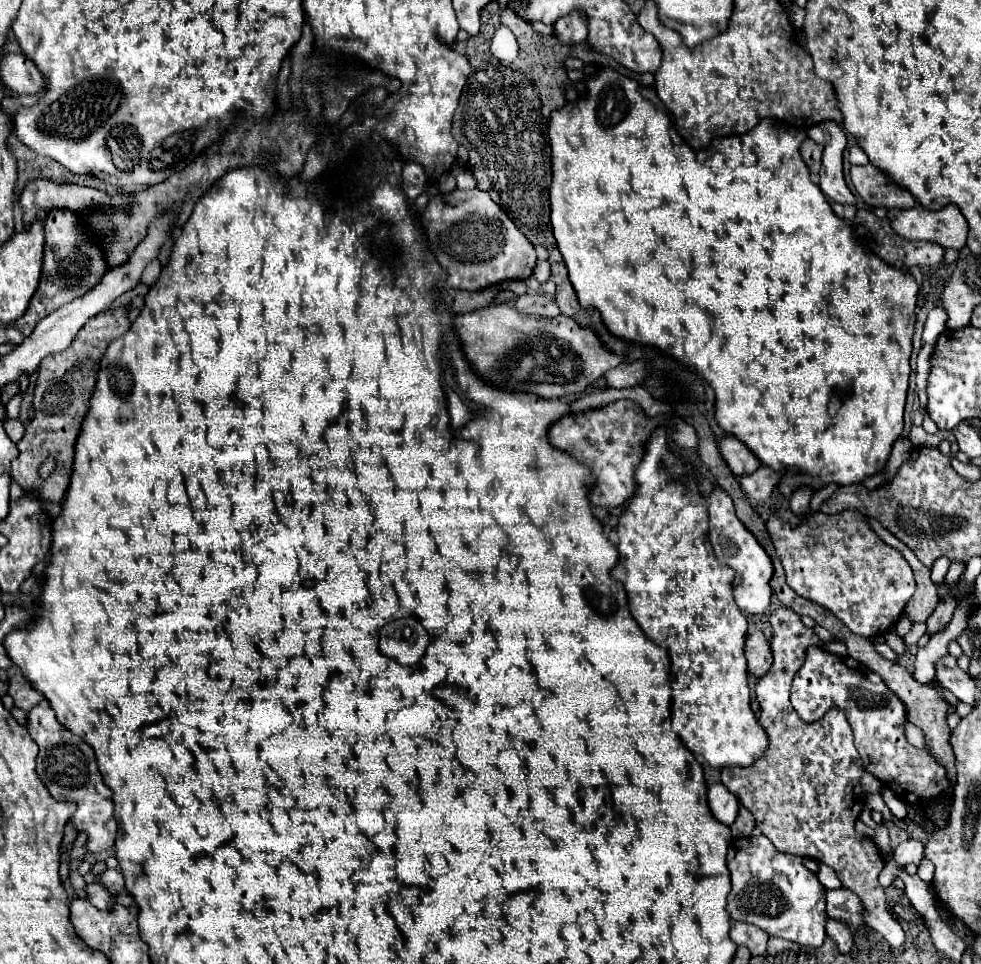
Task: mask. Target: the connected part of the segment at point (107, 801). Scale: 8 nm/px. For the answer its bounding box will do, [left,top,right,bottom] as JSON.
[28,706,118,852]

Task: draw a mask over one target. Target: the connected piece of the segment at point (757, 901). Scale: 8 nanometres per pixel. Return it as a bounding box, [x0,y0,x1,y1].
[728,836,826,948]

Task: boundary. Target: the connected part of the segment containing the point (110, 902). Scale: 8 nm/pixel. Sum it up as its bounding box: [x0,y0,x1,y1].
[86,884,116,910]

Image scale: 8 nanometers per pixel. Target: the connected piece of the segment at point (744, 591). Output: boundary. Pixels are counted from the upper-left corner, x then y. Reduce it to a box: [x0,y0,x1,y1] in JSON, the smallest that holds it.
[706,488,774,614]

